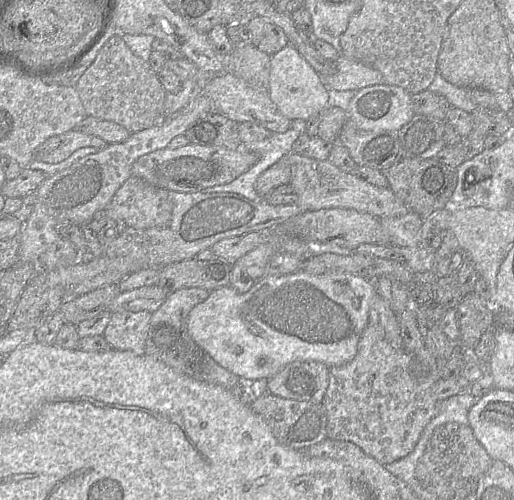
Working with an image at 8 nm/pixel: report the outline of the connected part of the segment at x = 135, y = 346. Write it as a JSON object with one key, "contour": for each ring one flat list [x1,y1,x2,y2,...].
{"contour":[[149,311,113,313,103,336,113,349,144,355,151,315]]}

